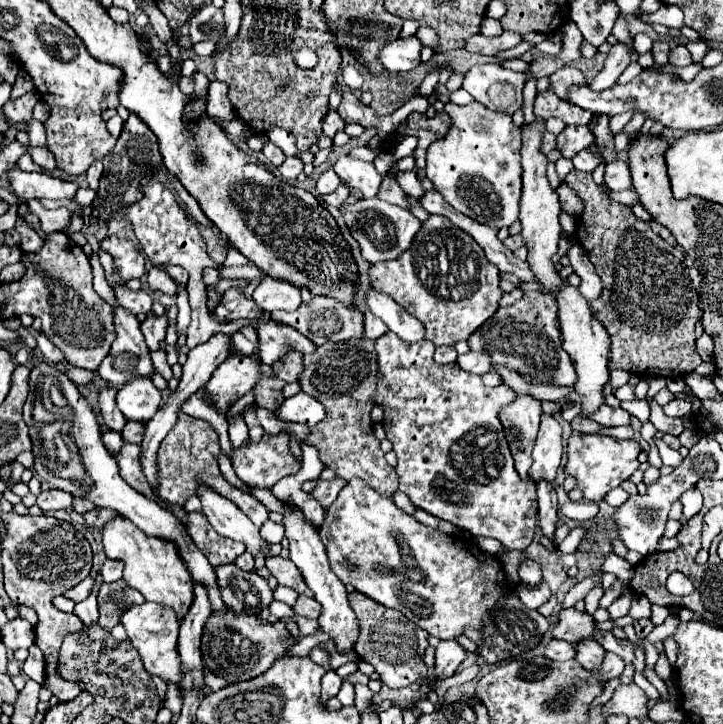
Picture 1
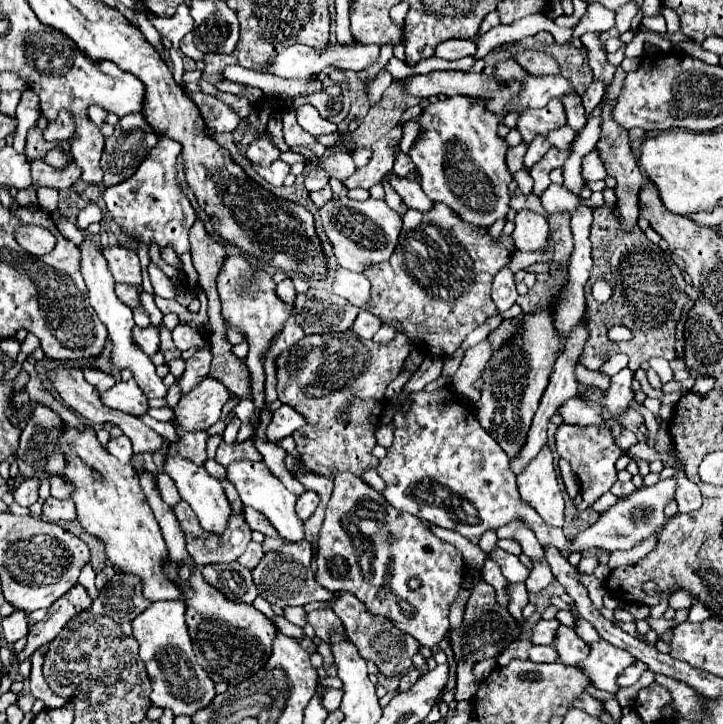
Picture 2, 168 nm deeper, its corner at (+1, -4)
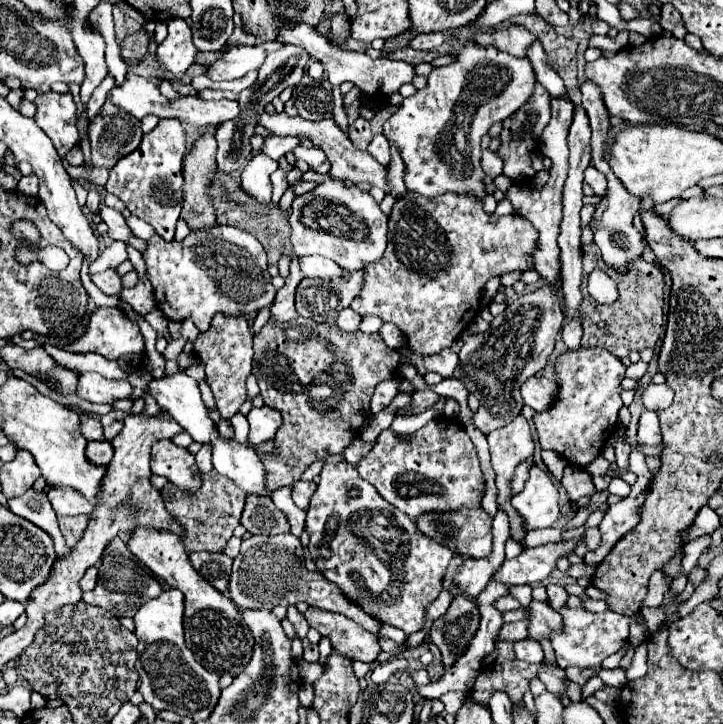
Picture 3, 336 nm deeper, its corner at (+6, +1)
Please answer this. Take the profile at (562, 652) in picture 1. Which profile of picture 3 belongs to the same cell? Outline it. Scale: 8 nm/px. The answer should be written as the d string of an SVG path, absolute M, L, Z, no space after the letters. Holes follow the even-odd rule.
M530 638L528 640L520 640L514 644L514 652L516 652L516 658L518 660L526 660L526 662L544 662L544 650L540 646L540 642L532 642Z

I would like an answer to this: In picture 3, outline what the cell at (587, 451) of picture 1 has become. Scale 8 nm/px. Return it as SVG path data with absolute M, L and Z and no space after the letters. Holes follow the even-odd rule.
M580 348L578 352L562 354L556 362L556 372L560 396L552 410L536 414L538 442L544 450L554 450L570 460L570 464L586 468L602 452L618 422L618 410L624 406L620 382L624 380L626 366L604 348Z

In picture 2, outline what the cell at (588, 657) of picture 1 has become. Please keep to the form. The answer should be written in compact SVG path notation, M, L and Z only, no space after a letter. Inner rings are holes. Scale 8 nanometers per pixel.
M565 625L557 629L557 635L551 647L557 651L559 661L565 665L577 665L581 659L589 655L587 643L571 627L565 627Z

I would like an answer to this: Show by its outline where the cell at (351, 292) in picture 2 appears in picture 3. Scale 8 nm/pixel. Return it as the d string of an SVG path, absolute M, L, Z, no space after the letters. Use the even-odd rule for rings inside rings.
M319 255L302 258L300 268L308 278L320 278L320 280L332 280L332 278L342 276L342 272L344 272L340 266L336 266L336 262Z

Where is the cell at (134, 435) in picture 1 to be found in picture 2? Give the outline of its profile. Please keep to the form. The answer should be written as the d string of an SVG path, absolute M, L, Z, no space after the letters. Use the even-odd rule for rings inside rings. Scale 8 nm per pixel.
M121 435L121 437L117 437L117 439L111 439L111 441L107 443L107 451L109 451L113 457L117 457L121 463L129 463L129 459L131 459L131 455L133 455L129 437L125 437L125 435Z

